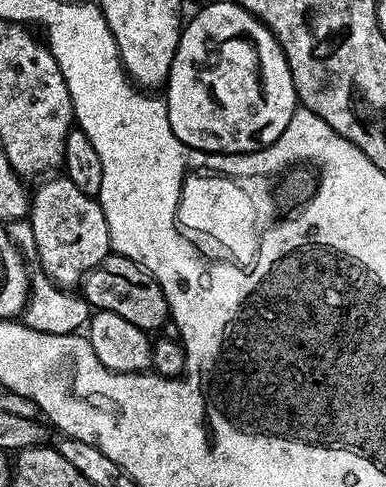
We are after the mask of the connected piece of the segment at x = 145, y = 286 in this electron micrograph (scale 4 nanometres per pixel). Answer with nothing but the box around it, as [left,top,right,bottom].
[82,254,170,334]

